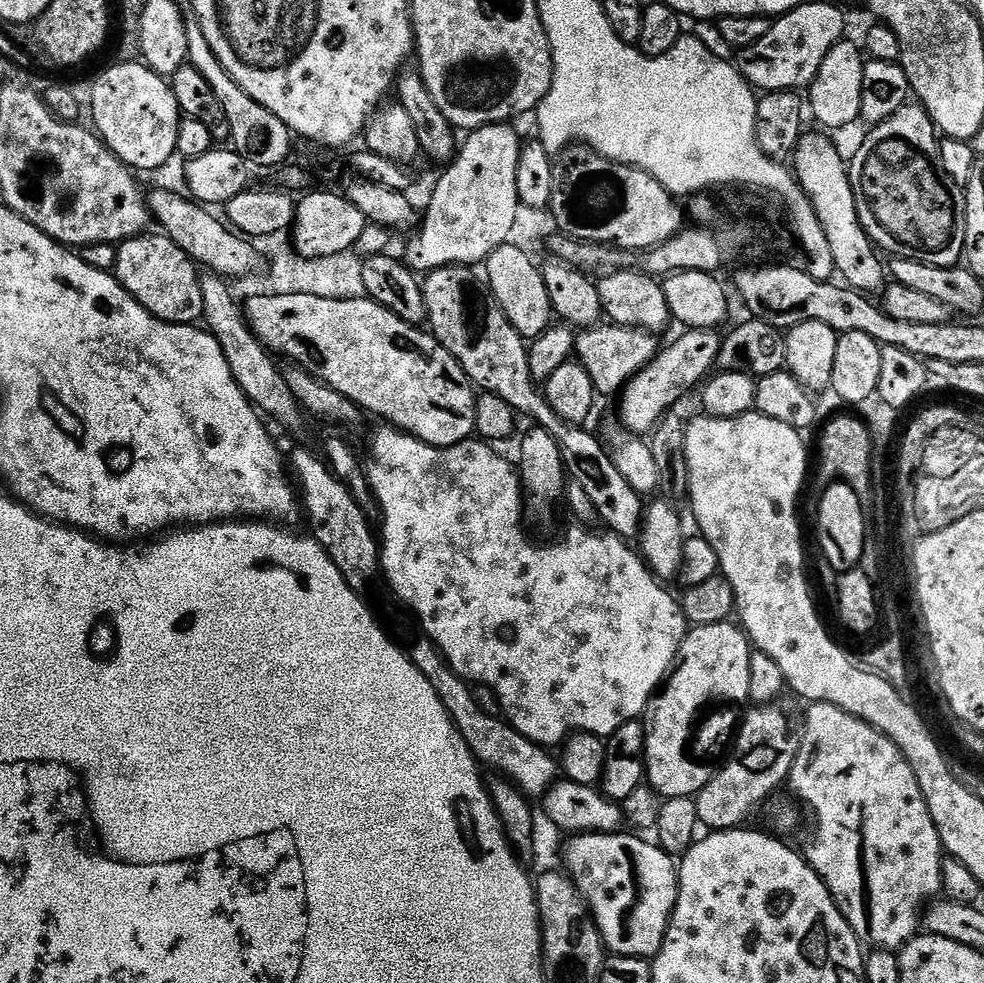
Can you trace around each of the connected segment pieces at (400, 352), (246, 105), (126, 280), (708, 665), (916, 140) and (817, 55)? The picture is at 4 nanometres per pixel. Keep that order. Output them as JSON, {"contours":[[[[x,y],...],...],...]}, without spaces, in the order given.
{"contours":[[[[278,294],[276,297],[250,298],[243,305],[243,310],[244,319],[248,321],[248,327],[251,328],[252,333],[260,339],[260,343],[269,352],[277,357],[285,356],[286,359],[292,360],[288,362],[291,362],[297,368],[303,368],[314,379],[322,381],[326,386],[338,390],[338,394],[342,394],[348,400],[354,401],[357,408],[363,410],[367,415],[369,412],[370,415],[377,416],[380,422],[385,425],[410,434],[435,448],[449,448],[455,444],[461,444],[475,433],[476,397],[478,392],[473,385],[472,379],[466,374],[466,370],[462,370],[462,366],[440,345],[440,341],[432,335],[431,331],[415,324],[407,324],[402,318],[398,318],[398,314],[386,310],[380,304],[375,304],[373,300],[367,298],[339,300],[338,298],[316,298],[309,294]]],[[[190,10],[184,12],[184,25],[188,47],[187,63],[196,68],[198,74],[202,74],[206,82],[210,82],[210,90],[218,94],[218,102],[222,102],[222,110],[226,110],[226,122],[230,122],[231,147],[239,152],[249,165],[261,164],[264,168],[274,167],[273,169],[283,165],[287,161],[284,159],[292,152],[294,133],[288,129],[286,122],[282,122],[282,118],[278,118],[278,114],[270,114],[266,106],[254,102],[254,98],[250,98],[246,90],[242,90],[233,82],[230,74],[222,66],[222,62],[218,62],[218,54],[210,50],[210,42],[206,42],[206,34],[202,34],[202,26]]],[[[166,234],[148,235],[120,241],[114,269],[116,280],[147,312],[154,314],[154,318],[171,324],[195,325],[204,315],[201,273],[196,261]]],[[[735,623],[695,626],[685,635],[672,668],[644,709],[644,774],[646,784],[658,797],[673,800],[683,796],[695,797],[707,786],[704,772],[684,764],[680,748],[684,748],[684,736],[688,736],[688,724],[692,724],[692,712],[708,700],[708,696],[748,700],[750,694],[750,658],[754,651],[743,627]]],[[[909,102],[904,107],[894,113],[890,118],[886,118],[881,124],[875,125],[872,132],[860,144],[860,149],[850,156],[850,167],[848,169],[848,181],[852,183],[852,193],[854,202],[858,210],[860,225],[864,227],[864,233],[872,239],[873,244],[881,253],[889,252],[889,257],[898,260],[913,260],[914,262],[926,262],[930,266],[942,266],[943,268],[955,268],[961,263],[964,256],[964,194],[965,189],[955,184],[954,180],[947,176],[940,161],[940,140],[938,139],[938,129],[929,118],[928,113],[915,103]]],[[[802,2],[793,12],[779,17],[754,46],[739,49],[734,63],[740,75],[761,93],[807,89],[822,66],[822,58],[845,36],[844,16],[834,5]]]]}

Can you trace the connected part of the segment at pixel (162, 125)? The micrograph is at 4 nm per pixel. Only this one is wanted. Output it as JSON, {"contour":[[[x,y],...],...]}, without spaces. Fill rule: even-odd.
{"contour":[[[116,62],[92,84],[92,120],[95,131],[113,154],[137,173],[156,172],[171,156],[177,155],[182,113],[172,93],[172,85],[165,77],[148,69],[143,62]]]}

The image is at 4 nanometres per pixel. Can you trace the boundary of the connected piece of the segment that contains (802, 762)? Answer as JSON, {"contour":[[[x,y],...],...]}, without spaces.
{"contour":[[[833,704],[807,705],[808,713],[802,716],[802,731],[800,732],[800,749],[792,763],[792,769],[786,781],[787,787],[792,787],[792,792],[812,811],[816,819],[816,833],[808,840],[808,845],[802,848],[802,855],[808,861],[808,865],[822,878],[822,882],[830,890],[838,910],[846,918],[846,922],[854,930],[854,934],[865,945],[876,950],[899,950],[917,935],[922,924],[922,909],[933,898],[941,895],[944,887],[944,861],[946,853],[943,844],[940,843],[940,835],[934,826],[934,818],[930,818],[930,810],[926,806],[926,798],[922,798],[922,790],[918,786],[918,778],[914,778],[914,770],[906,762],[906,758],[890,742],[888,736],[884,736],[872,728],[866,722],[846,714],[838,706]]]}

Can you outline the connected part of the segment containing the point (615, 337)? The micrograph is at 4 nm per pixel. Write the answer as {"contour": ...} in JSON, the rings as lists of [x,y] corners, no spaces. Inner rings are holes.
{"contour":[[[601,322],[576,332],[575,359],[590,374],[597,393],[601,397],[615,397],[628,381],[633,380],[658,351],[657,337],[640,328],[623,328],[611,322]]]}

